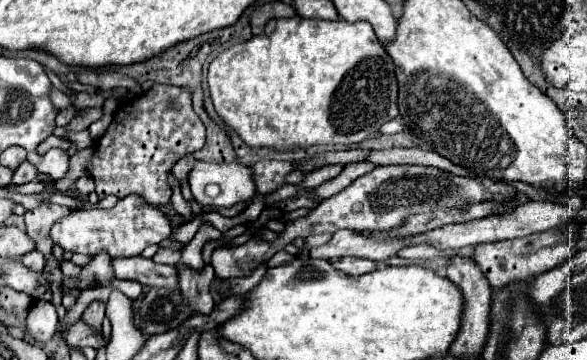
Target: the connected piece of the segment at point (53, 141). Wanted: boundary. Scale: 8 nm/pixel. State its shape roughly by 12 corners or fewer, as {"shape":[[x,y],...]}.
{"shape":[[51,135],[37,147],[39,155],[44,155],[50,148],[68,150],[69,141]]}

